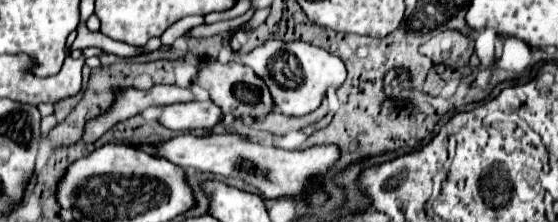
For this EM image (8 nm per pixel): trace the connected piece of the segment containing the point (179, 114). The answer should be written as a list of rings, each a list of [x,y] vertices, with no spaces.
[[[211,100],[169,104],[169,106],[163,106],[163,112],[157,120],[159,124],[163,124],[173,132],[213,128],[217,120],[221,120],[221,108],[217,108]]]

